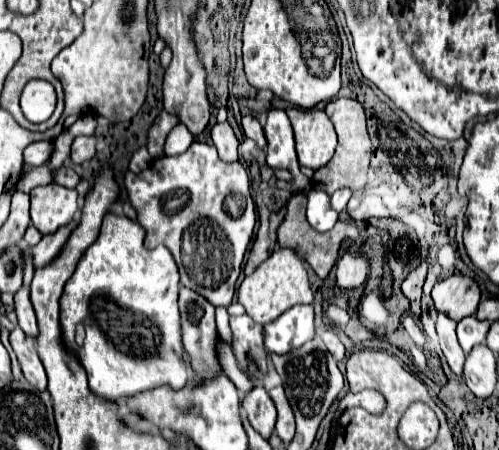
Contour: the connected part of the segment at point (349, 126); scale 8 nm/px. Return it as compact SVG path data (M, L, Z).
M335 98L325 106L325 114L335 126L335 132L339 136L339 146L335 150L335 156L323 168L315 170L315 176L311 180L313 188L323 190L329 196L339 188L349 188L353 192L361 190L367 182L367 170L369 170L369 158L371 158L371 138L367 134L363 106L351 98Z

